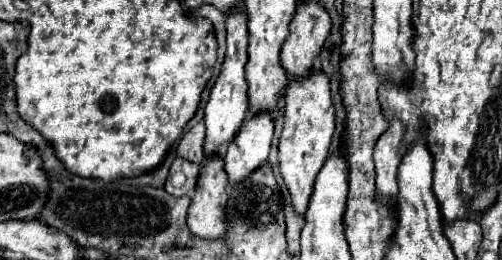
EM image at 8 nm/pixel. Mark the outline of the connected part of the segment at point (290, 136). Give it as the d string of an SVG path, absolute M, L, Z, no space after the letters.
M311 70L309 76L291 80L285 88L285 126L279 140L279 164L283 180L291 192L299 214L307 210L315 178L329 154L335 132L335 106L329 94L329 78L323 70Z

